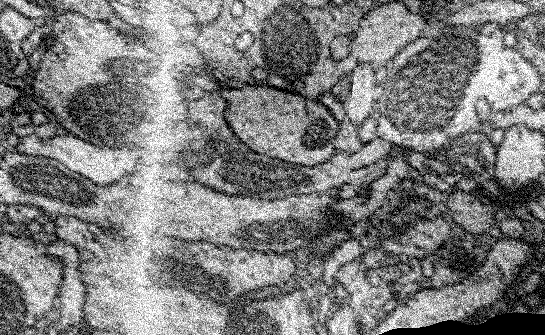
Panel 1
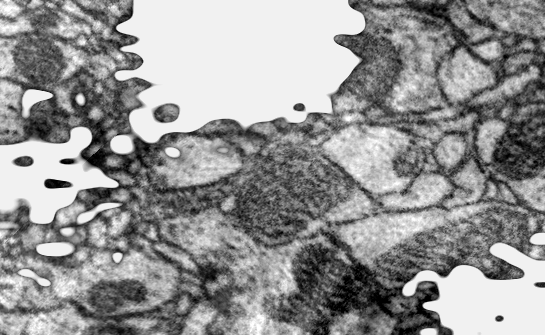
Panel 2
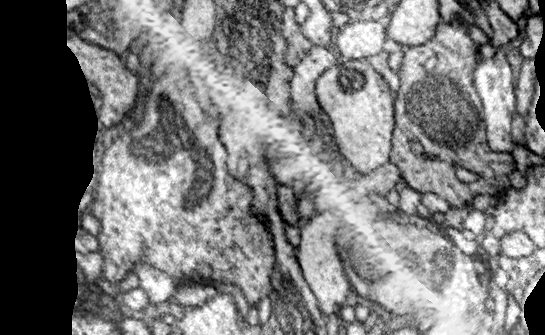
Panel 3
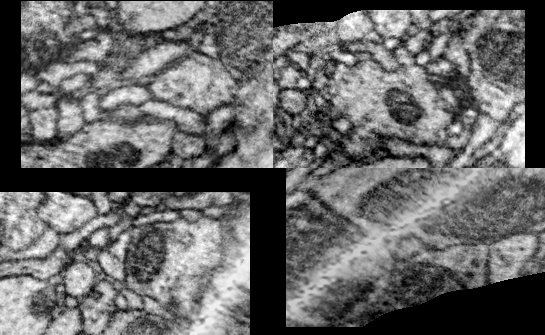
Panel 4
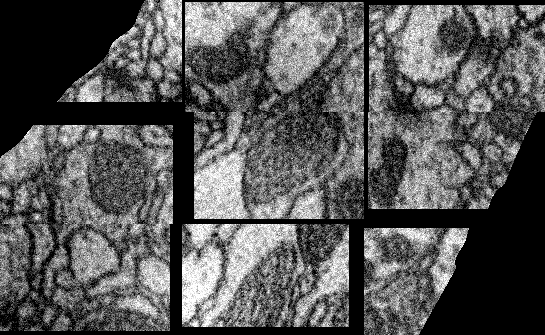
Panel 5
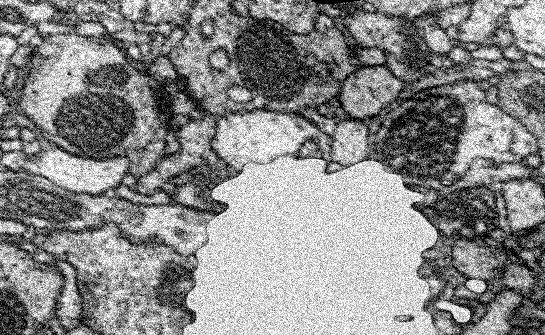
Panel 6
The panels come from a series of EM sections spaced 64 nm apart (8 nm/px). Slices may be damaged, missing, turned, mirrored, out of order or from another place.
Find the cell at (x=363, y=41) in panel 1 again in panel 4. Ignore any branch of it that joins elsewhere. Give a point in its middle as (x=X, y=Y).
(x=65, y=212)

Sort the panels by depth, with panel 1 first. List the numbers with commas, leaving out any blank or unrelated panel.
1, 6, 3, 5, 2, 4

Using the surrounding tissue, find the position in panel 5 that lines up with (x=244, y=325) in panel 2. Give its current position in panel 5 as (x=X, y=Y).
(x=424, y=139)

